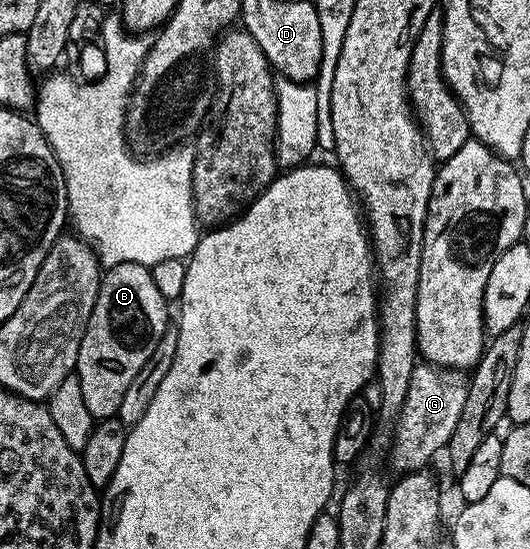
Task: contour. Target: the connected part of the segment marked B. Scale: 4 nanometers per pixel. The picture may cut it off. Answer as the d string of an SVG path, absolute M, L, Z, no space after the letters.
M127 262L109 266L103 271L98 300L82 336L74 371L74 377L82 384L82 397L93 419L103 420L119 415L122 396L130 380L134 380L142 364L154 356L158 340L162 340L170 328L168 306L169 299L158 292L149 267Z

